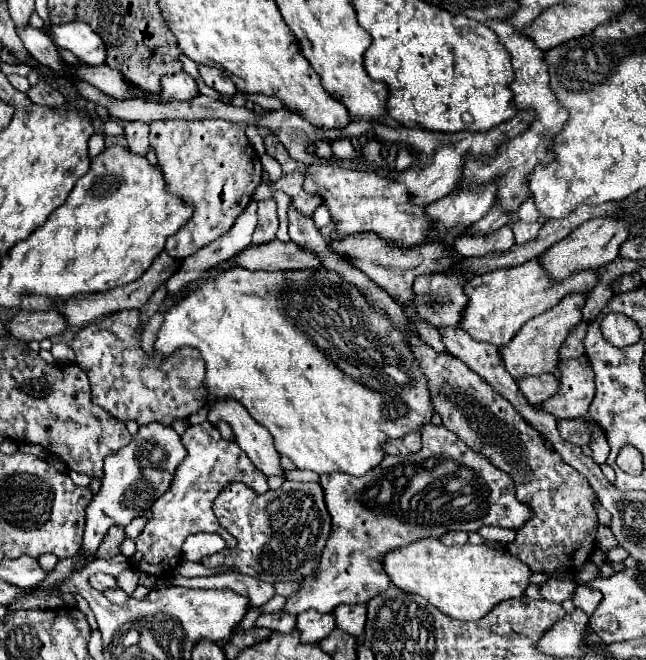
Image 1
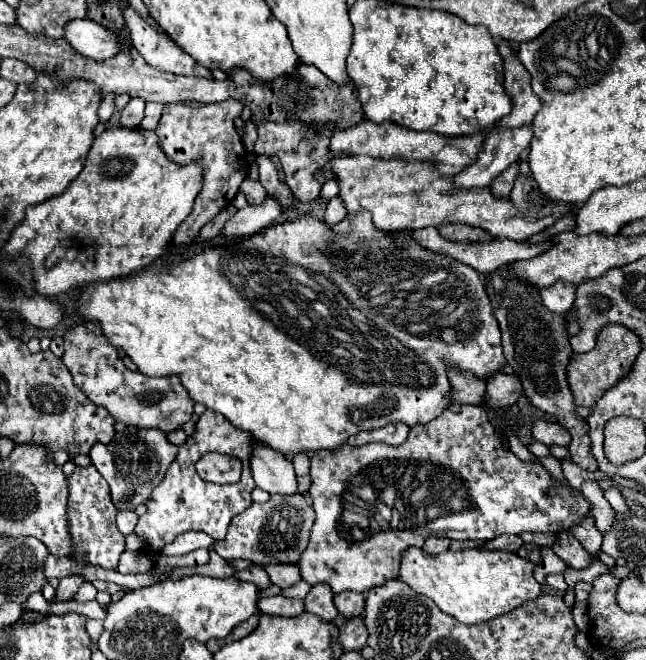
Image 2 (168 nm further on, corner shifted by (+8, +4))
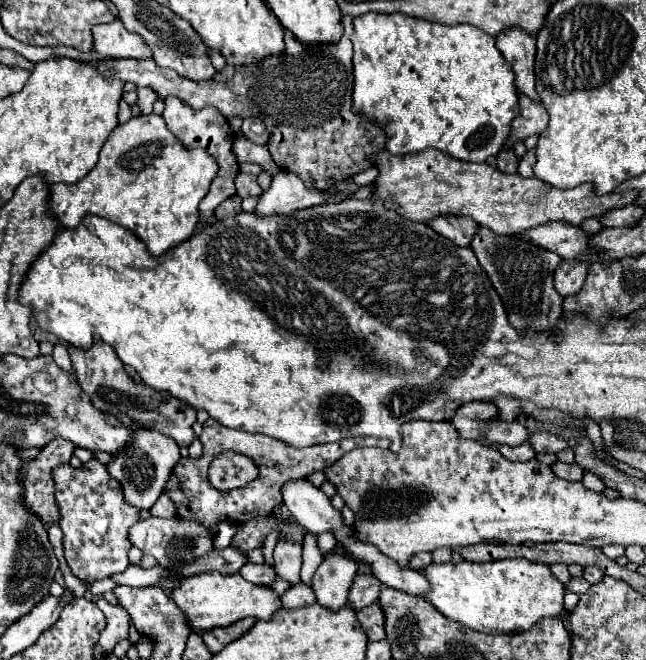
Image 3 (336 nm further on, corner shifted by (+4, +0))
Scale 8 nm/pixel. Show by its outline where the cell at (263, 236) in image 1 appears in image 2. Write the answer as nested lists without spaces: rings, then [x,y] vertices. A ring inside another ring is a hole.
[[[246,178],[242,182],[242,188],[240,190],[246,194],[246,200],[250,204],[260,204],[260,200],[264,200],[264,196],[266,196],[264,186],[258,180],[252,180],[252,178]]]

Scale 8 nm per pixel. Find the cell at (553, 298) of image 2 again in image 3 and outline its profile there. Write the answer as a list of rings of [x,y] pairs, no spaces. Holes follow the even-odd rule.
[[[562,260],[554,274],[554,288],[560,296],[574,296],[580,292],[586,280],[588,268],[576,260]]]

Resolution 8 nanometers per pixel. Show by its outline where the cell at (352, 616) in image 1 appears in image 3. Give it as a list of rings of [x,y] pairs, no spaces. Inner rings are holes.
[[[356,576],[354,584],[350,588],[350,594],[348,594],[348,606],[358,612],[360,608],[374,604],[378,600],[380,588],[382,588],[382,584],[374,576]]]

